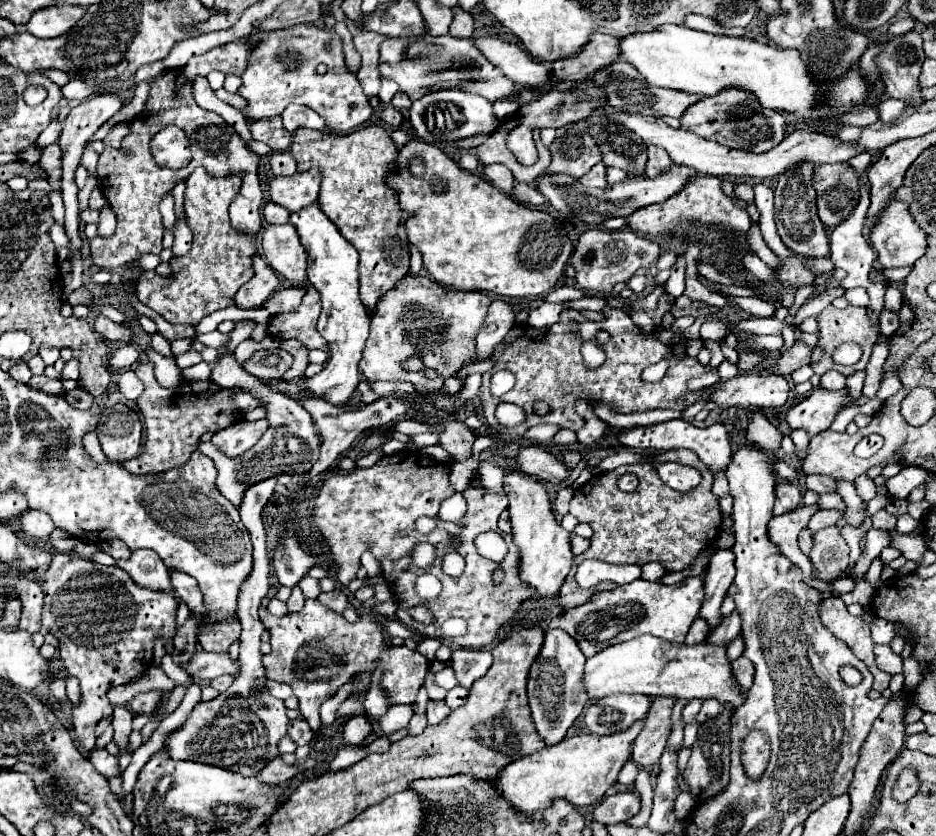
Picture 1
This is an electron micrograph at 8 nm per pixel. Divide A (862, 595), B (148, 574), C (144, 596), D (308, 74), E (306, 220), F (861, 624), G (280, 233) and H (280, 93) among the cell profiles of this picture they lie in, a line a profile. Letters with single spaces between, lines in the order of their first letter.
A
B
C
D H
E
F
G

